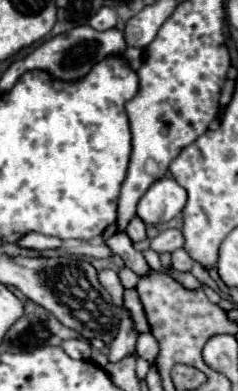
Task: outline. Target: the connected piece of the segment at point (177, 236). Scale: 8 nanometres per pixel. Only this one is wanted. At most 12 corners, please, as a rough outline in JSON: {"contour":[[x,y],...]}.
{"contour":[[163,229],[151,249],[171,253],[183,247],[183,233],[179,229]]}

